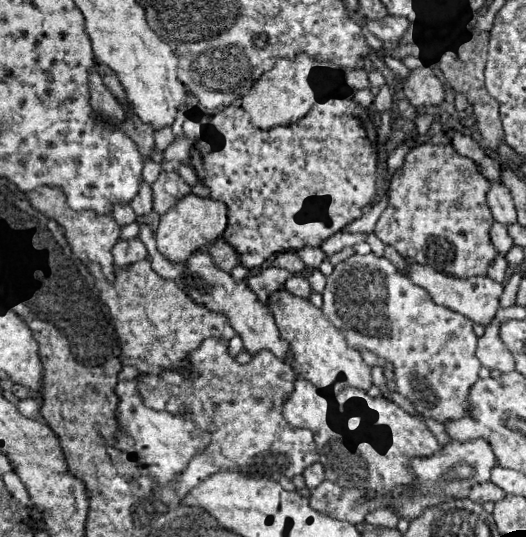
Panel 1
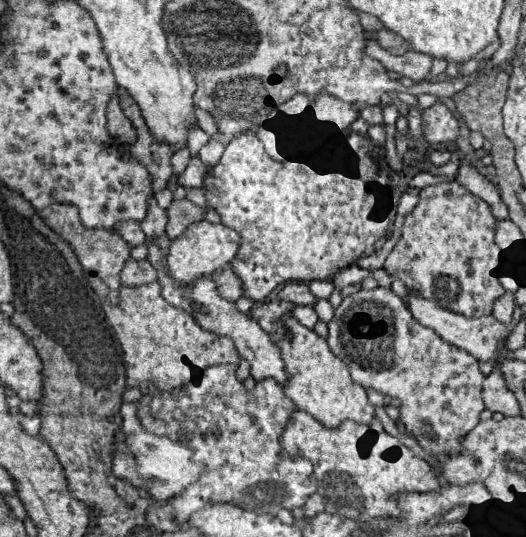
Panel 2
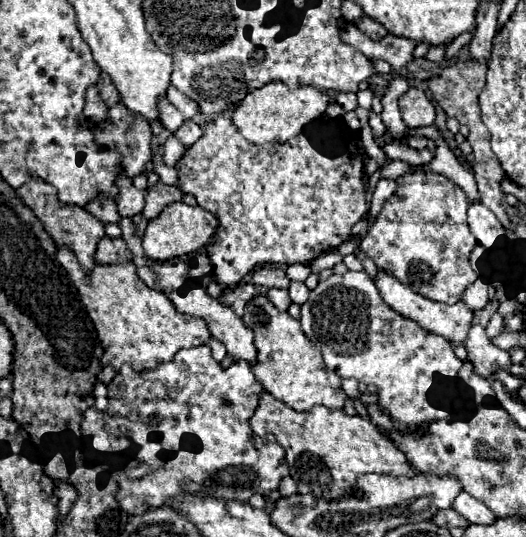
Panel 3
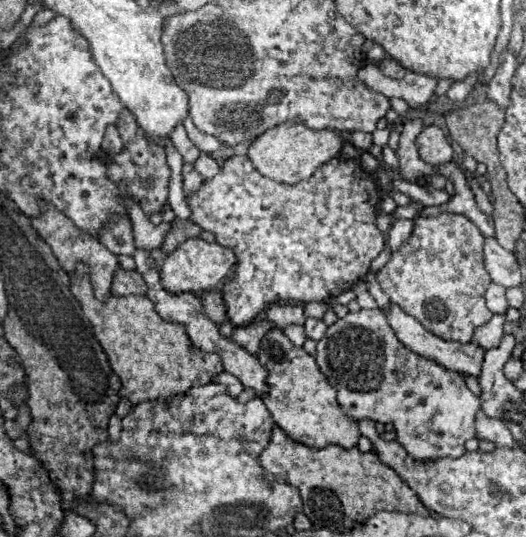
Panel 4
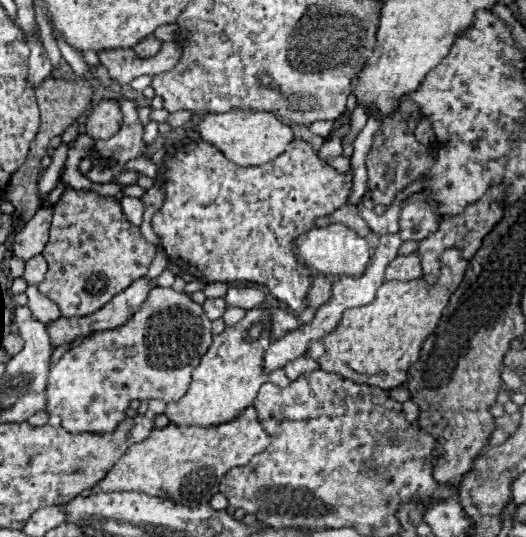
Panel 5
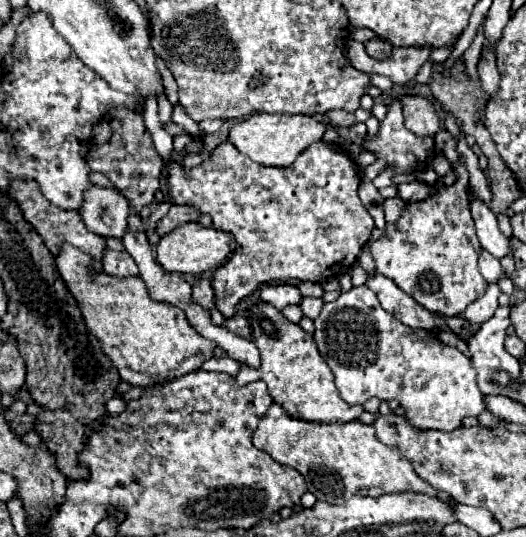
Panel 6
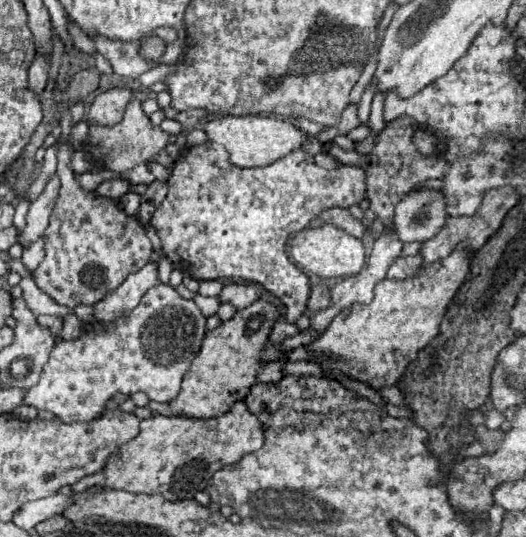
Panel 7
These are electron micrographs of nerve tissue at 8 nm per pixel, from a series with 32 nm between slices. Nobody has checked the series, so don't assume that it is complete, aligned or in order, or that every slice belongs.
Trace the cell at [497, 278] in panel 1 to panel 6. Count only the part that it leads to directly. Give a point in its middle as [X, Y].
[481, 311]

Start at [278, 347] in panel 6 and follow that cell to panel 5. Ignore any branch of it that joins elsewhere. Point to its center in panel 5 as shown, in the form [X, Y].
[227, 379]

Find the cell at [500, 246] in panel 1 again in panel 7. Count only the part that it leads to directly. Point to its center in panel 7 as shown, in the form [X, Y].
[33, 254]

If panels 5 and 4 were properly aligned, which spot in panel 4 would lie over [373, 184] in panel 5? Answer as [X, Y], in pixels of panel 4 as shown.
[161, 197]

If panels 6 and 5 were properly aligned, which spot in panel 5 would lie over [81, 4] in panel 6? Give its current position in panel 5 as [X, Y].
[444, 4]

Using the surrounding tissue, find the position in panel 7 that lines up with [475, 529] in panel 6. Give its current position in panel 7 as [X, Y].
[35, 522]

